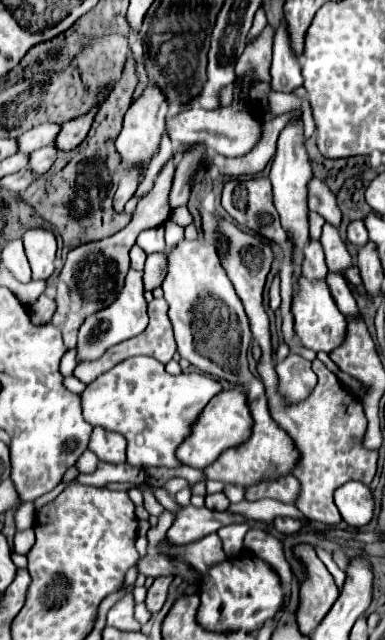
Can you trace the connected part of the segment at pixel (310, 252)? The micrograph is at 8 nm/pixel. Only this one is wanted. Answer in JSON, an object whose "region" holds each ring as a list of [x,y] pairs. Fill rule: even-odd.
{"region":[[[310,239],[310,243],[306,243],[306,251],[302,255],[302,275],[308,279],[324,279],[328,275],[326,257],[320,241]]]}

